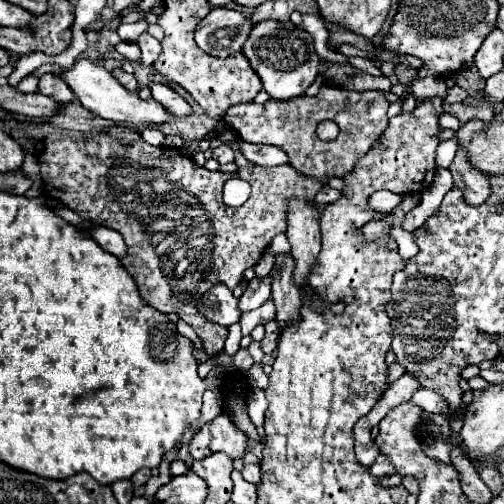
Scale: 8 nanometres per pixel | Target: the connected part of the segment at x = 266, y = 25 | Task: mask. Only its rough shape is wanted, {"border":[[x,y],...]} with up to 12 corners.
{"border":[[259,22],[243,54],[271,98],[305,94],[321,64],[307,30]]}

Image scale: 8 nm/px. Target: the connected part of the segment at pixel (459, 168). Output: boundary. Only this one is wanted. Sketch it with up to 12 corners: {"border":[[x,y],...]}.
{"border":[[459,148],[453,164],[455,188],[465,204],[479,206],[491,194],[489,178],[477,172]]}

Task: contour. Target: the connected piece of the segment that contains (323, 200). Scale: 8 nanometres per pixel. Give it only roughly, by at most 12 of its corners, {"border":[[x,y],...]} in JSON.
{"border":[[323,184],[314,201],[318,205],[335,202],[340,191]]}

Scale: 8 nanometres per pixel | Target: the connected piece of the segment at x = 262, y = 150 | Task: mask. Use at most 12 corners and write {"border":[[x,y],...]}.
{"border":[[239,144],[259,166],[289,164],[289,154],[273,144]]}

